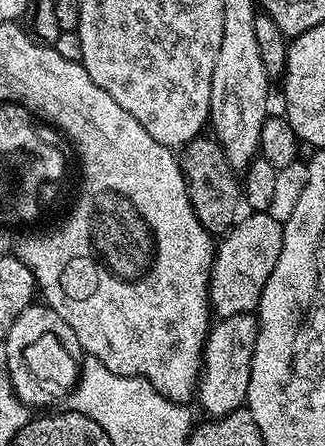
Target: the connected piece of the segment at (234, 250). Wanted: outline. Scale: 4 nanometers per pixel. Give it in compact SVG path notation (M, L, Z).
M266 211L245 214L219 240L208 282L208 301L219 318L246 315L259 308L262 289L278 265L278 253L282 253L284 225L274 216Z

